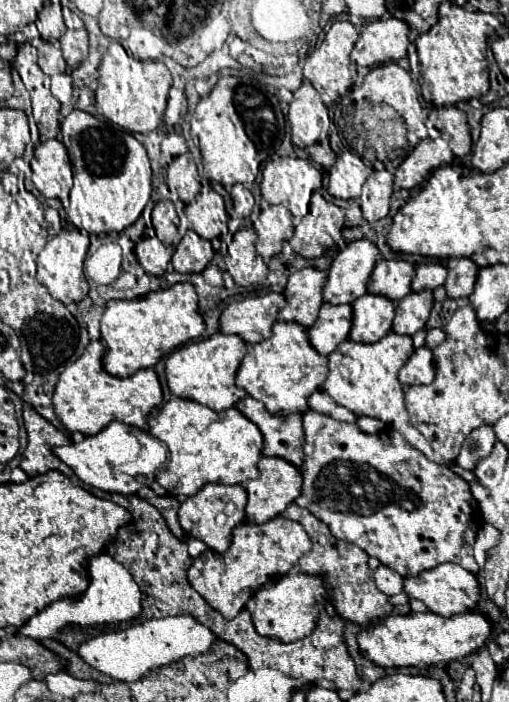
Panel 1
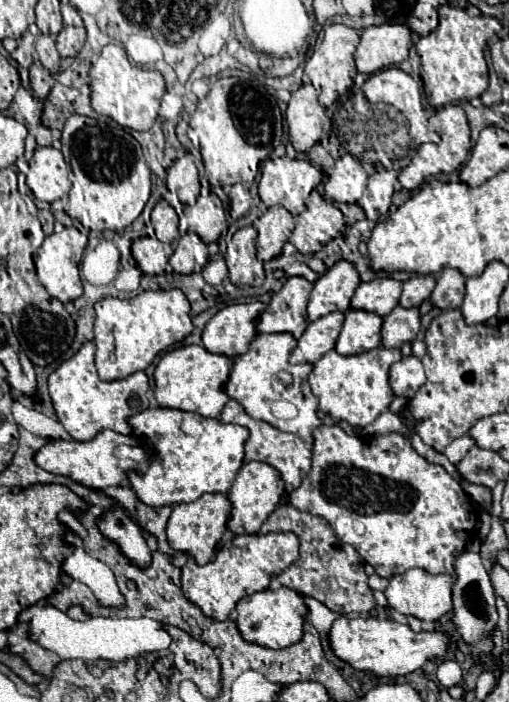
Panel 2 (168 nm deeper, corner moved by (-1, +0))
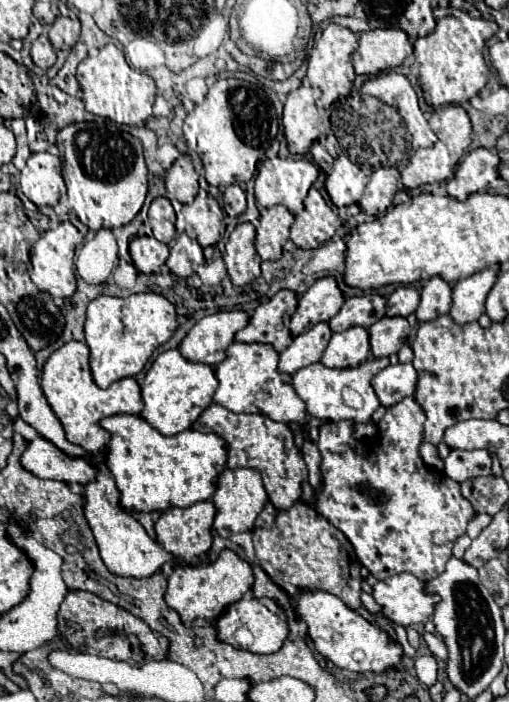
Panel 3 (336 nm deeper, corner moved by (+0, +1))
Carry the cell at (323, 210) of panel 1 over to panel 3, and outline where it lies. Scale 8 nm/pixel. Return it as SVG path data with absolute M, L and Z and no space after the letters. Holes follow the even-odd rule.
M311 188L305 198L305 208L295 216L291 240L297 248L319 248L339 228L337 214L329 208L317 188Z

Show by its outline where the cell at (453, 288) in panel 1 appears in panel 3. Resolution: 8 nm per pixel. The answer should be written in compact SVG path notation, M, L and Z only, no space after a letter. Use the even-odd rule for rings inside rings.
M431 278L421 286L421 302L415 310L417 322L431 322L441 314L449 314L451 286L441 278Z

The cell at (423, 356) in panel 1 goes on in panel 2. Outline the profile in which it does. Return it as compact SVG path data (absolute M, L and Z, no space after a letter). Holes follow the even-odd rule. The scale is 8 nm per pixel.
M416 355L404 357L402 361L394 363L394 367L390 367L390 387L396 395L410 399L410 395L414 395L422 383L426 383L426 373L422 361Z

